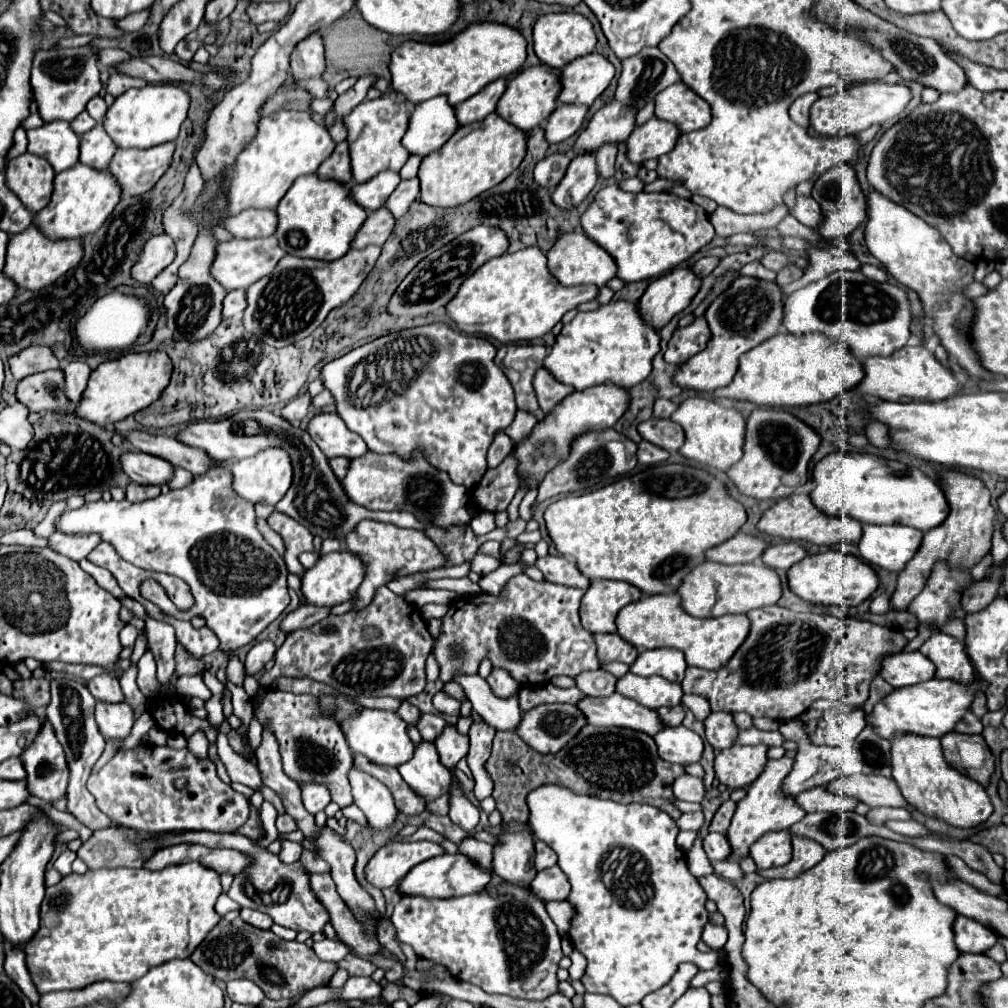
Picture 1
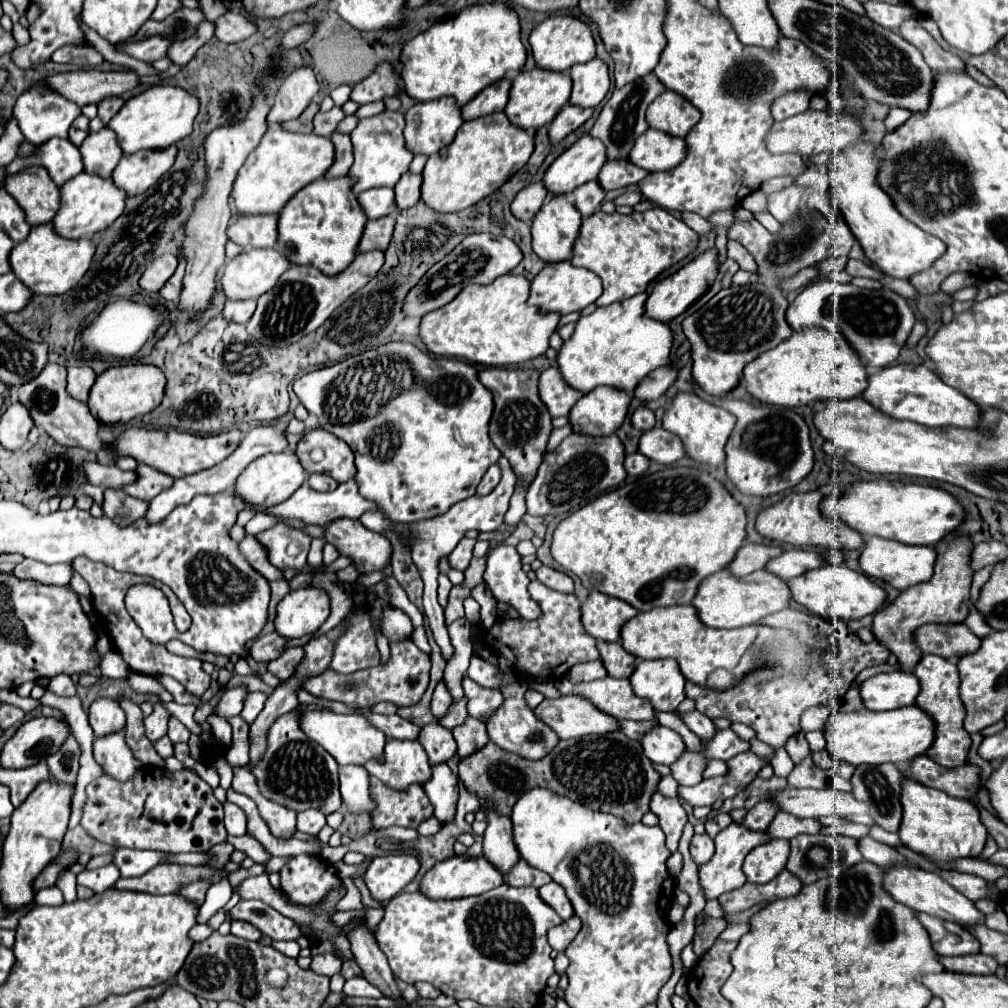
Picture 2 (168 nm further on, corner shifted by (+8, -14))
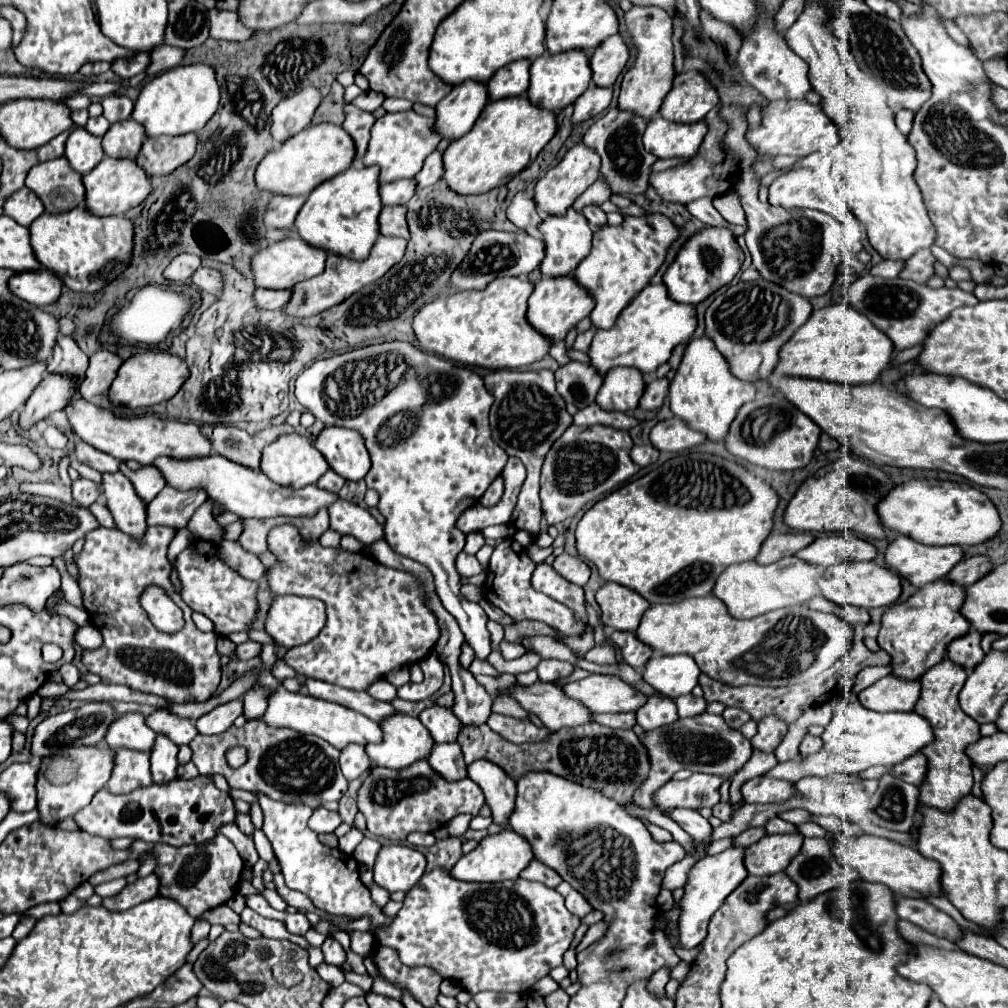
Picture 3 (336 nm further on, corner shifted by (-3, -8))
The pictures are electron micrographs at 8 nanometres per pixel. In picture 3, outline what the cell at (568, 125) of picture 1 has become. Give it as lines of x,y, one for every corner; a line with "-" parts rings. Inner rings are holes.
590,86
576,102
574,102
574,114
572,114
572,124
580,124
588,118
594,118
596,114
604,112
610,106
612,100
612,90
610,88
598,88

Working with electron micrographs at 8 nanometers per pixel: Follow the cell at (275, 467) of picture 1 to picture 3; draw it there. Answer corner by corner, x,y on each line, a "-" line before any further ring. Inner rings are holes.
286,434
264,448
260,468
272,482
276,482
280,486
304,488
306,484
316,484
318,478
328,470
328,464
324,460
324,456
314,448
314,444
308,438
298,436
298,434

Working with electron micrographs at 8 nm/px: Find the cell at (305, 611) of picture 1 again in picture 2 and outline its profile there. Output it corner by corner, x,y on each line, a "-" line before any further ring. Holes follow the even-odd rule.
271,632
271,634
265,634
265,636
259,636
259,638
251,644
249,656
251,656
253,660
257,660
257,662
269,662
269,660
281,656
285,642
287,642
285,638
281,638
279,634
273,634
273,632

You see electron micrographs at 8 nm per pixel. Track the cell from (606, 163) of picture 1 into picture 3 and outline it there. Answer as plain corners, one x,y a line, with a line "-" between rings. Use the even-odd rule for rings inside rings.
588,206
582,210
582,214
588,218
592,226
604,226
606,224
606,212
600,206

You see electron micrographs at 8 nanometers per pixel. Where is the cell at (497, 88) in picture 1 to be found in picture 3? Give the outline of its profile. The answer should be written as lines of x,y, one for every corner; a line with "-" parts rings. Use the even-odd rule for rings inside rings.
516,60
508,64
508,68
500,68
492,80
488,80
488,98
502,100
512,96
522,96
528,90
530,82
530,60

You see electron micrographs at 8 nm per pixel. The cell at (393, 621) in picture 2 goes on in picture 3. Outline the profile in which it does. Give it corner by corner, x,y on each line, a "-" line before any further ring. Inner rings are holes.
290,524
276,526
268,534
268,548
272,554
276,554
278,564
274,568
268,568
266,578
270,582
270,588
278,596
282,594
312,596
326,604
328,620
322,632
308,644
288,650
288,654
284,656
284,660
296,670
300,678
316,678
352,690
366,690
372,682
384,678
392,668
412,666
434,648
440,636
440,628
436,624
434,614
424,604
424,590
420,588
412,574
386,568
372,556
360,552
322,548
318,542
304,544
298,530

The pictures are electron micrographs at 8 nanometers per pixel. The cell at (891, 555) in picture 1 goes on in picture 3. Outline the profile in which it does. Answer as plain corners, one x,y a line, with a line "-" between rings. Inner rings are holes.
896,536
886,548
884,562
910,584
922,588
928,582
944,578
962,556
960,546
926,546
908,536

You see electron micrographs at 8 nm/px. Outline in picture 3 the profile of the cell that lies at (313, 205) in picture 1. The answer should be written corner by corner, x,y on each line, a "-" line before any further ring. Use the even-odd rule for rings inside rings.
376,166
348,168
316,186
296,216
294,226
300,238
312,248
334,252
350,260
366,260
372,244
380,236
378,214
382,210
382,202
378,194
378,172
380,168

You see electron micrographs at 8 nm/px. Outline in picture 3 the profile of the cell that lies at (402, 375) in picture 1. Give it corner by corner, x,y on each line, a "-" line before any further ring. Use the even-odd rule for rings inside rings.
384,342
358,348
346,354
316,360
296,380
296,398
326,426
342,426
358,430
372,458
372,468
366,474
366,486
380,496
378,510
384,514
386,542
390,548
406,558
424,564
434,574
436,594
444,608
458,620
466,642
474,648
478,660
490,656
492,640
486,628
488,616
484,610
462,598
460,574
456,570
456,556
464,548
464,534
454,528
456,518
474,506
492,480
504,470
508,454
492,440
488,414
492,408
492,394
484,388
484,380
468,366
458,366
446,358
424,352
408,342
-
340,372
340,404
328,394
328,382

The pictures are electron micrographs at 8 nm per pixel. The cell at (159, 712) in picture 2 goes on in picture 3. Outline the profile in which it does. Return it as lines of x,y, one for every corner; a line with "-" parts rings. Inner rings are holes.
162,732
156,734
156,744
150,752
150,764
152,764
152,780
156,782
168,782
176,778
176,760
178,746

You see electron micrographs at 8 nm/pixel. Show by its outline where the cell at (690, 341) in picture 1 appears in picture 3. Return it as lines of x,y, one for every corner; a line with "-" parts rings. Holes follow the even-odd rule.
654,378
654,380
646,382
644,396
640,398
640,408
642,410
660,408
664,398
668,396
668,384
670,384
670,380
666,380
666,378

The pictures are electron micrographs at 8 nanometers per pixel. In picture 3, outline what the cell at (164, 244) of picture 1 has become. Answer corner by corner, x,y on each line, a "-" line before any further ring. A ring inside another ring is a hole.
180,254
168,264
168,268
164,268
164,278
174,282
186,282
198,266
200,258
196,254

